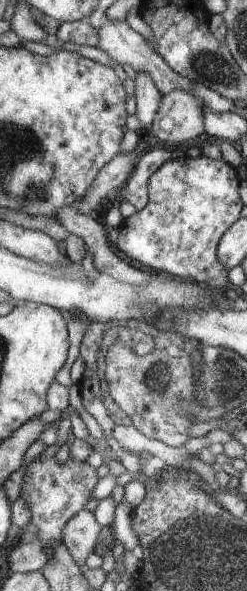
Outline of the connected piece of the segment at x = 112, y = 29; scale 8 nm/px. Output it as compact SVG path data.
M112 18L105 19L103 26L99 29L100 41L97 47L101 48L108 53L109 57L119 62L121 65L130 65L137 73L140 71L146 71L150 73L150 79L154 81L154 85L160 90L162 95L168 95L173 91L186 91L186 93L192 93L194 97L198 97L192 86L192 79L182 77L179 73L176 73L161 55L158 55L149 43L146 42L144 37L134 31L125 20L113 20Z

